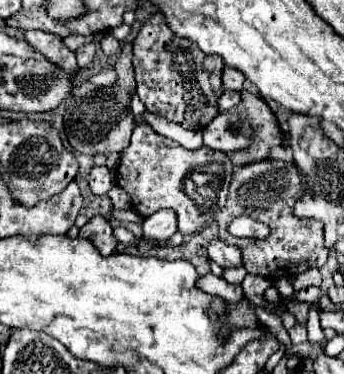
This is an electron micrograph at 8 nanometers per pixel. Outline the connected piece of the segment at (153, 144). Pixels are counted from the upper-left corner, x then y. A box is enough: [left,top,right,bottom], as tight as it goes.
[118,122,226,234]

